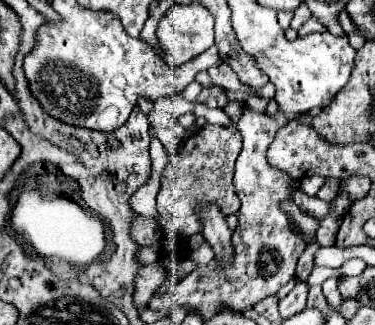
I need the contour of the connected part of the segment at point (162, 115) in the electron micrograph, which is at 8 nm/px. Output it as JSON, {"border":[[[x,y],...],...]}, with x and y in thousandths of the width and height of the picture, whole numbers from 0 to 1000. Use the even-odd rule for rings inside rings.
{"border":[[[488,295],[424,302],[408,320],[397,375],[413,388],[419,418],[451,474],[467,474],[488,443],[488,431],[499,431],[493,394],[472,375],[472,345],[504,345],[504,338],[509,320]]]}

